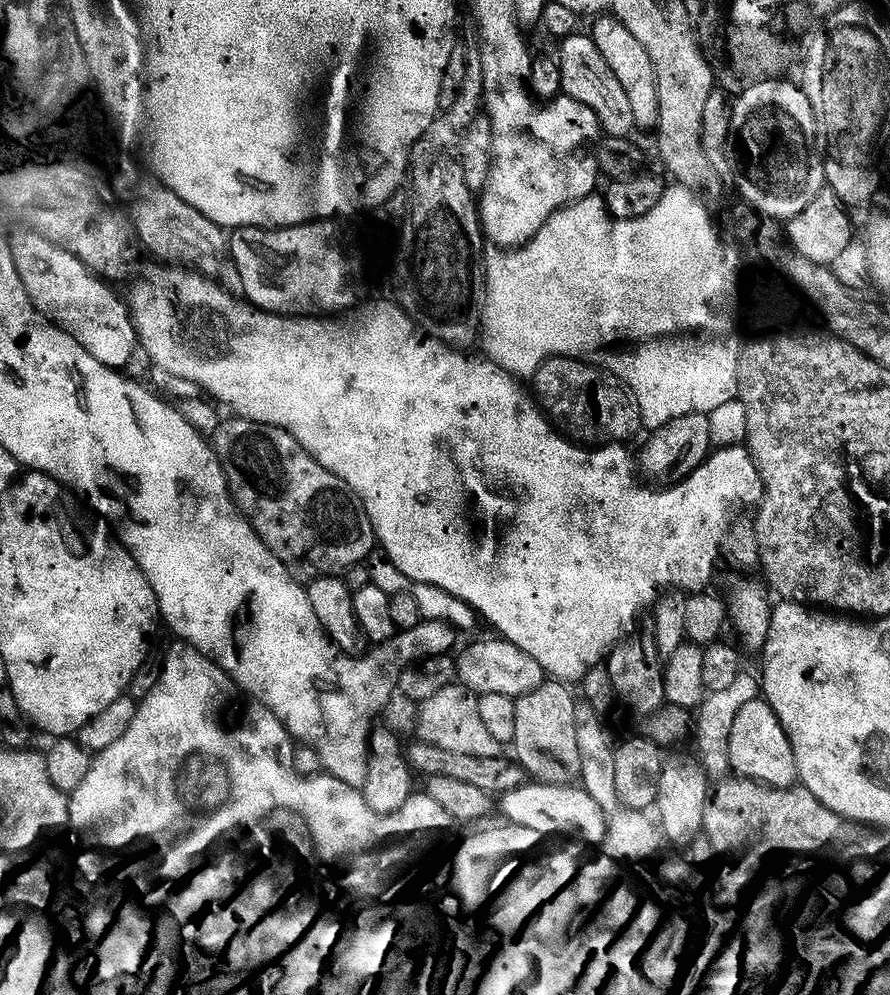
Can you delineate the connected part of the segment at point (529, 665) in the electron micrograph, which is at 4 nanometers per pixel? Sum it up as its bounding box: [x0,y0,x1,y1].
[456,636,546,699]

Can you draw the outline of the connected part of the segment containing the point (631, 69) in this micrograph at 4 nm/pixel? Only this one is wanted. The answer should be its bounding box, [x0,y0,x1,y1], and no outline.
[590,16,660,129]

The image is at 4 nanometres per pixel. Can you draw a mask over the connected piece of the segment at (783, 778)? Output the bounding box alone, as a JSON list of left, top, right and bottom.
[728,698,797,788]

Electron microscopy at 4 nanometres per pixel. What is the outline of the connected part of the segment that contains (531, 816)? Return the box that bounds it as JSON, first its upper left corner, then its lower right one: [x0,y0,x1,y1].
[499,782,607,845]

